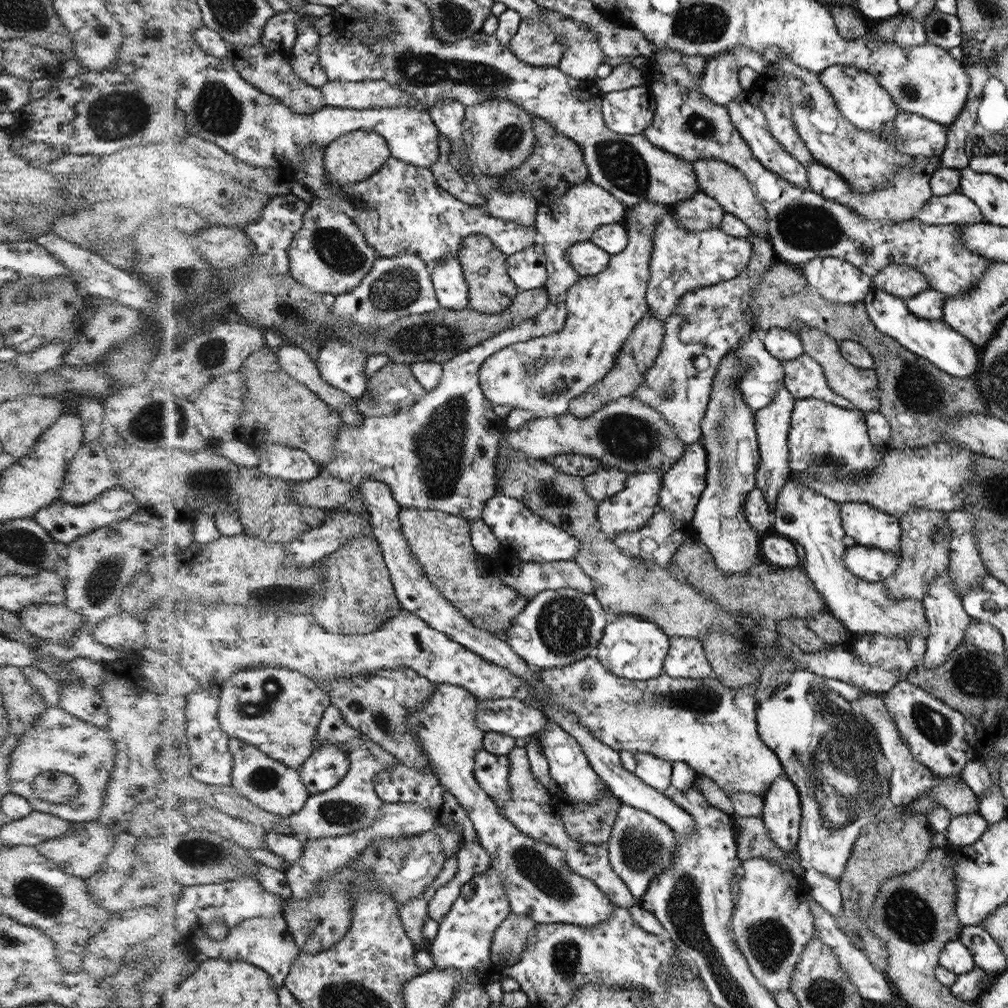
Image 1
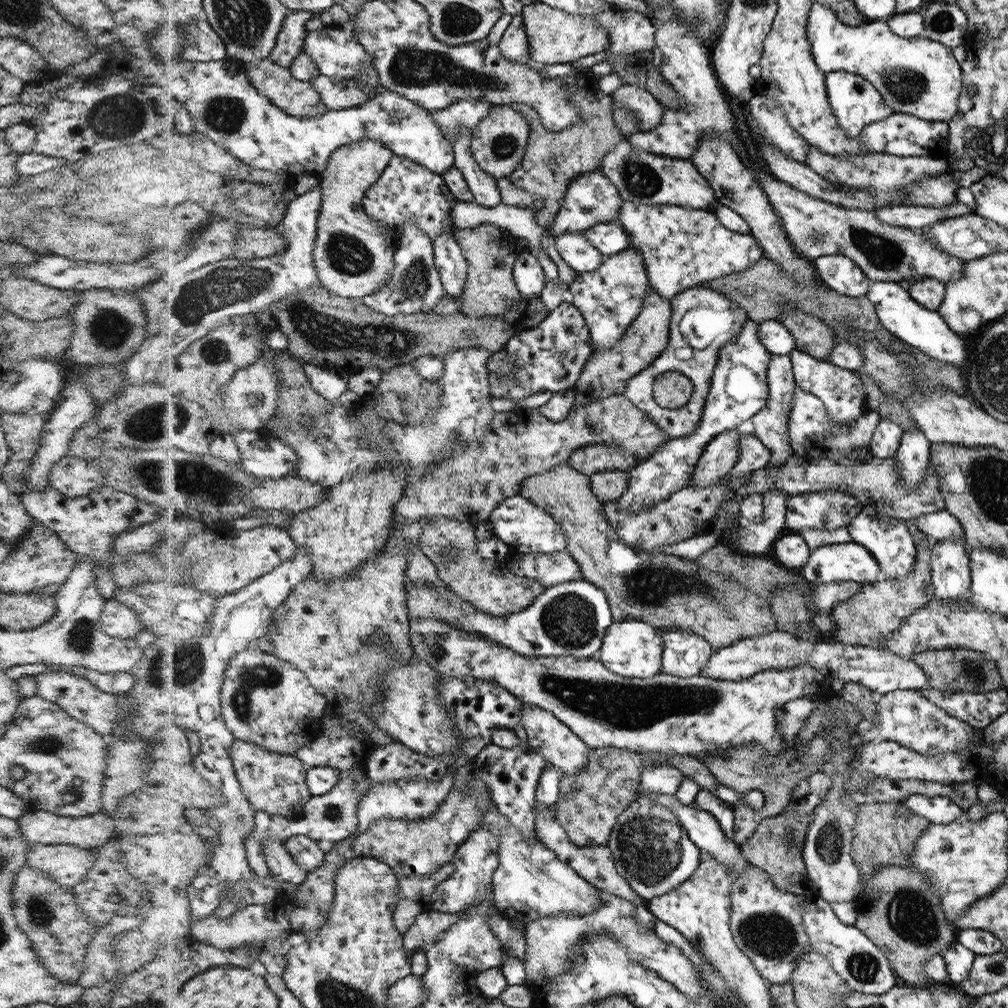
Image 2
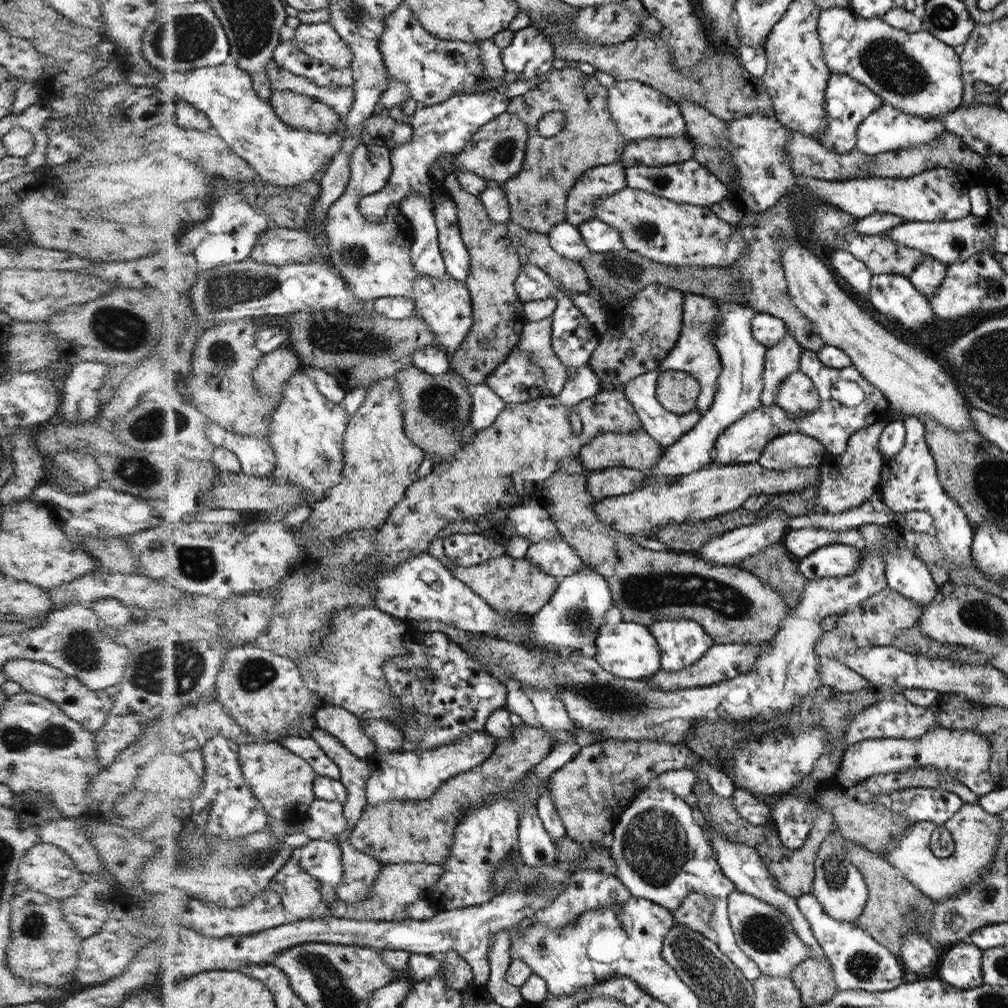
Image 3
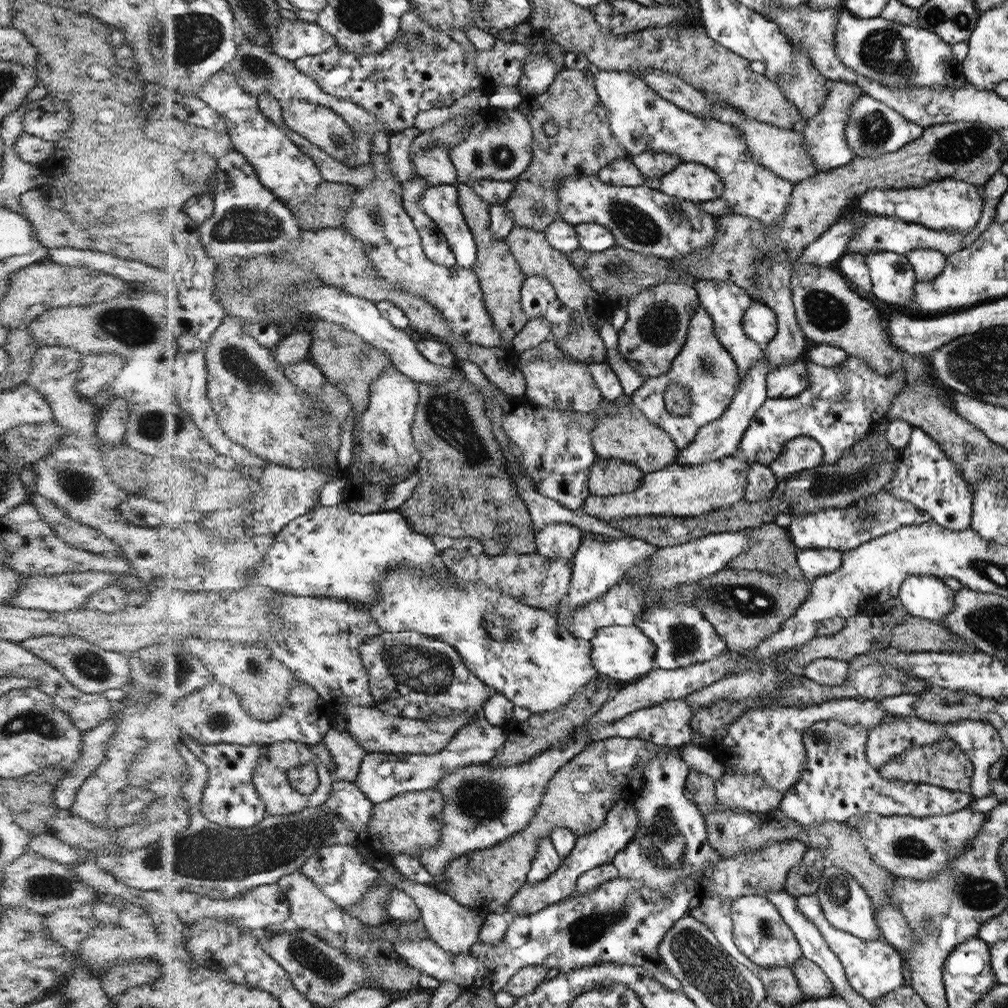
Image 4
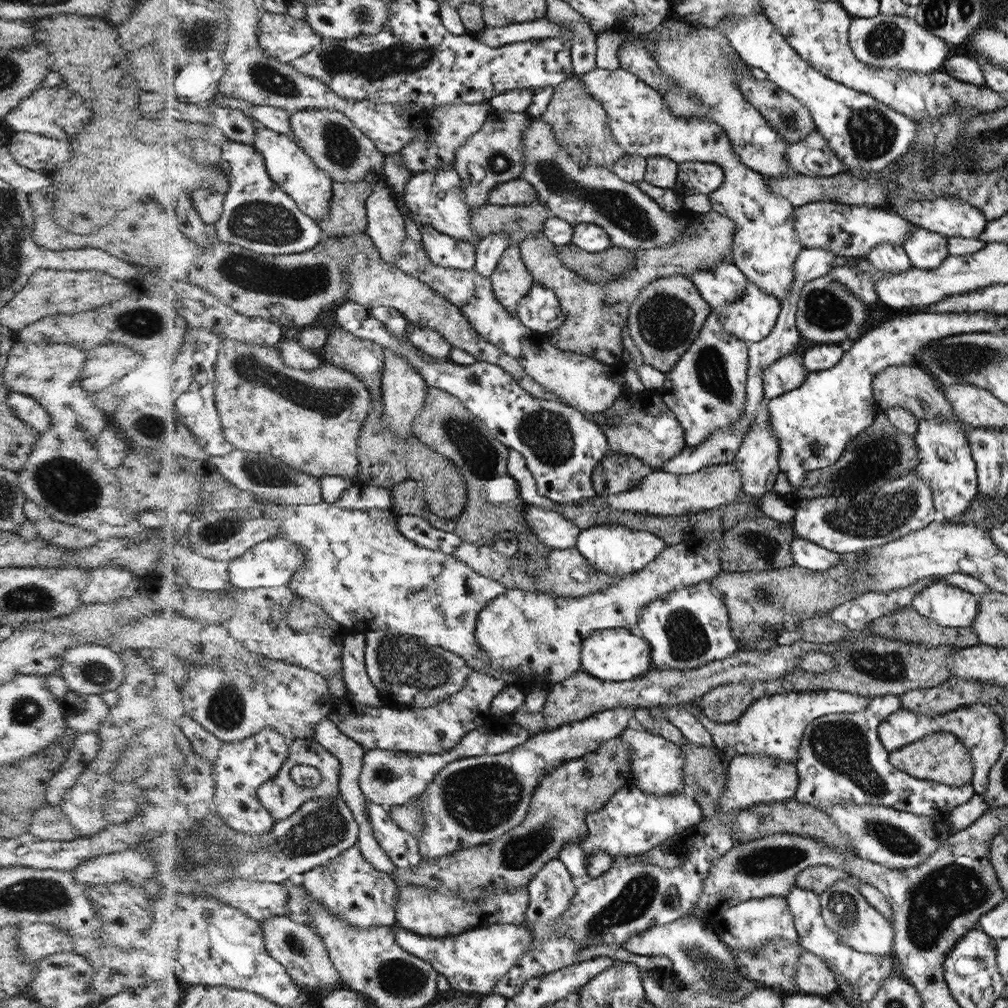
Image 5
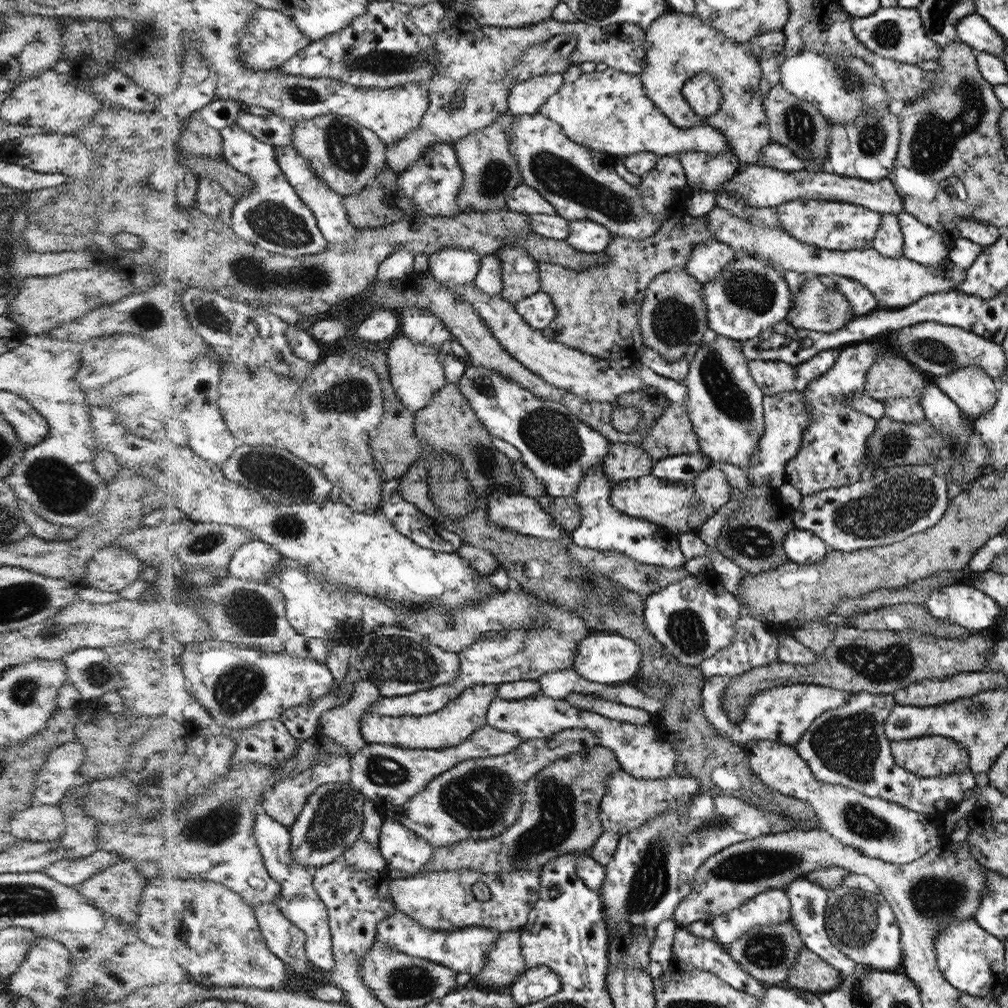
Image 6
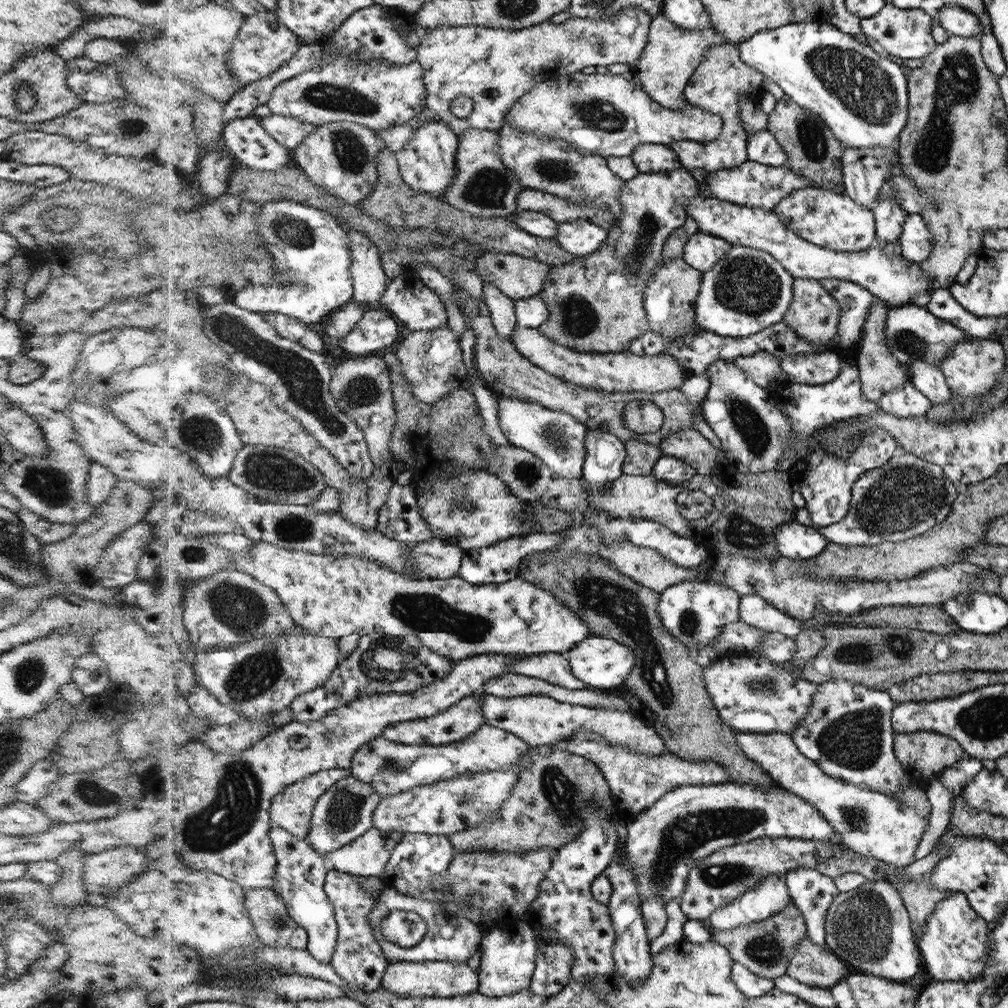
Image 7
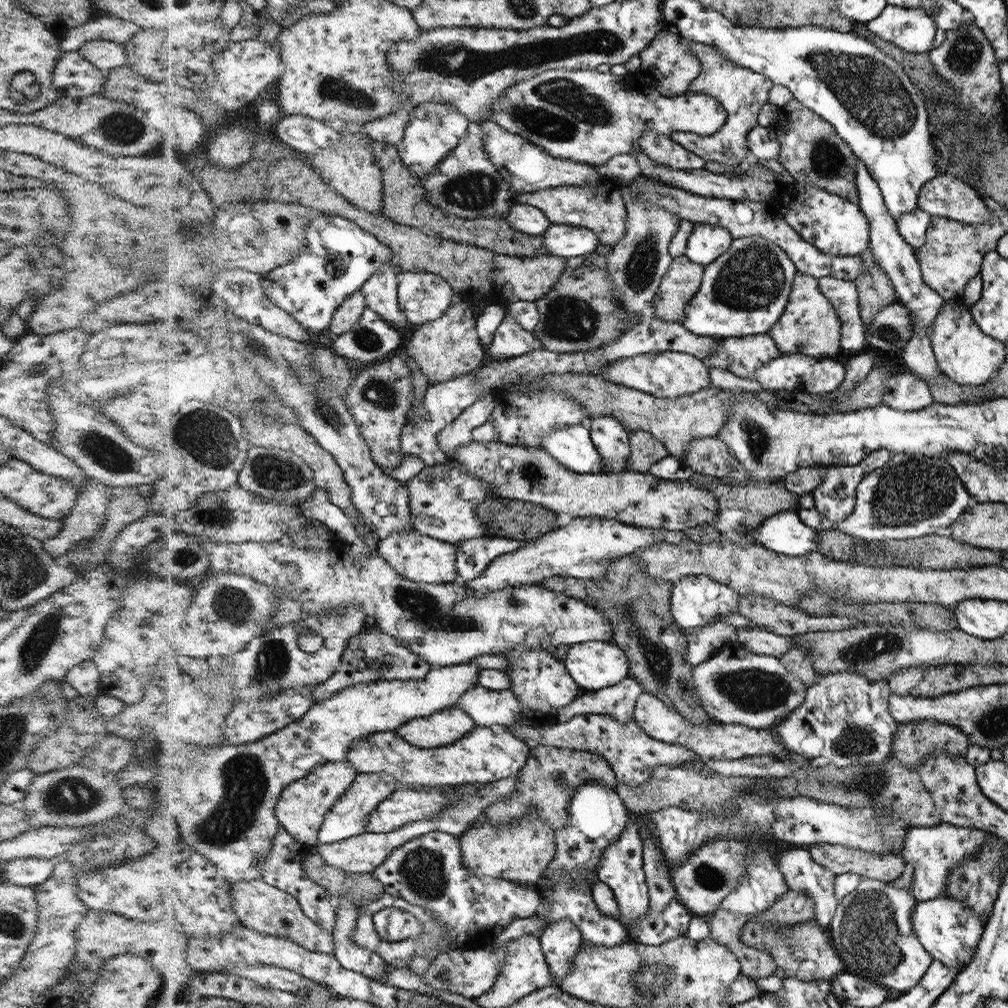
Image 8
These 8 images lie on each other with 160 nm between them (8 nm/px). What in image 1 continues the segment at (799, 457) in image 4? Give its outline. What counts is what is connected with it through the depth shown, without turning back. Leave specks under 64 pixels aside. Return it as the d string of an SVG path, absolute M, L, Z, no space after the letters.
M734 350L726 354L720 361L718 372L714 378L714 388L710 394L711 400L707 404L707 412L702 420L702 444L707 453L706 488L699 498L695 508L695 516L691 520L693 529L699 535L702 543L714 557L718 569L726 576L736 573L746 573L758 564L758 551L762 550L761 535L751 524L746 522L745 501L746 494L756 488L756 468L761 461L761 454L756 444L756 431L754 430L755 418L752 418L752 407L744 400L741 392L735 387L738 378L747 374L747 364L735 355Z

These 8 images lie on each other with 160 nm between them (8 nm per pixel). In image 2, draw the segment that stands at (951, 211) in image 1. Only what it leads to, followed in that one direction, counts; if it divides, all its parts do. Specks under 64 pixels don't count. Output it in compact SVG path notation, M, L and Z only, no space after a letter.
M961 201L940 208L931 206L894 205L876 208L875 213L881 222L895 227L908 227L913 230L928 228L948 218L970 214L973 211Z

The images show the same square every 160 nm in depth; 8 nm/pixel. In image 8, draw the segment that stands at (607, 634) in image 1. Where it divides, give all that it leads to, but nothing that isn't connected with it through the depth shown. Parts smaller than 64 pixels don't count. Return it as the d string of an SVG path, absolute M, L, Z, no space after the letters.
M602 641L571 645L565 667L580 687L597 691L614 686L629 676L629 661L616 645Z

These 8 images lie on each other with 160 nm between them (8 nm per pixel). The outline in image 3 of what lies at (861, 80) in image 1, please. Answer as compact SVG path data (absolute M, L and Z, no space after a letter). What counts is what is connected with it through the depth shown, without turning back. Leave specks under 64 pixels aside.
M832 73L827 84L826 112L827 130L818 136L818 140L830 150L844 154L855 148L857 143L857 128L868 115L883 106L883 101L874 94L868 86L860 84L846 74Z

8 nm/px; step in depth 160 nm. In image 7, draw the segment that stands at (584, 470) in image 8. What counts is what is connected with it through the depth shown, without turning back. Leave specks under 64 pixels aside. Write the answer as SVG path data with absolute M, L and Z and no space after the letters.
M504 393L497 397L497 417L500 430L509 444L530 451L562 478L580 478L587 458L586 440L589 427L566 411L540 406L540 403L512 398Z

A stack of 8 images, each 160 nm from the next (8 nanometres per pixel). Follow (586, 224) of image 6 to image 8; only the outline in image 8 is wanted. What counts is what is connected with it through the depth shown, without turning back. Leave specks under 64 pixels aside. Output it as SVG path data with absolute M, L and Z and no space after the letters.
M553 223L543 234L543 243L550 255L566 260L586 253L591 254L600 245L598 235L588 227Z

